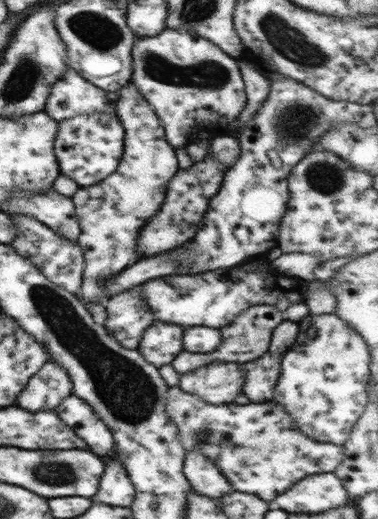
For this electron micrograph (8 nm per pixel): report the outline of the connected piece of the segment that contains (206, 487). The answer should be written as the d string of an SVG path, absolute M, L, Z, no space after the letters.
M199 450L186 452L183 473L191 488L202 496L220 498L233 492L232 485L220 469Z

